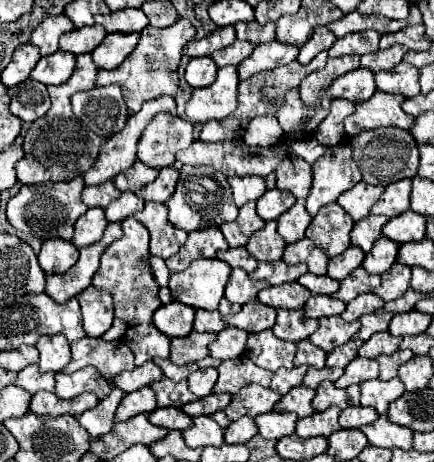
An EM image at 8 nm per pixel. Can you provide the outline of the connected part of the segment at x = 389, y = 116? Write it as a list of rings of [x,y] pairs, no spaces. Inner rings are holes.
[[[377,90],[367,102],[357,104],[351,116],[347,116],[345,120],[347,136],[353,136],[369,128],[379,128],[379,126],[397,126],[403,130],[411,128],[415,118],[401,110],[403,100],[405,96],[387,94],[387,92]]]

